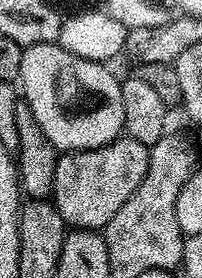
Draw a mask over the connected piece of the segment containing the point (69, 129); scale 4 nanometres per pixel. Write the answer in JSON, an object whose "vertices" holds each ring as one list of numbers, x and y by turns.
{"vertices":[[59,43,25,48,18,85,23,100,34,111,34,119,38,119,38,127,46,131,46,139,57,151,97,149,124,133,121,78,108,68,66,51]]}

